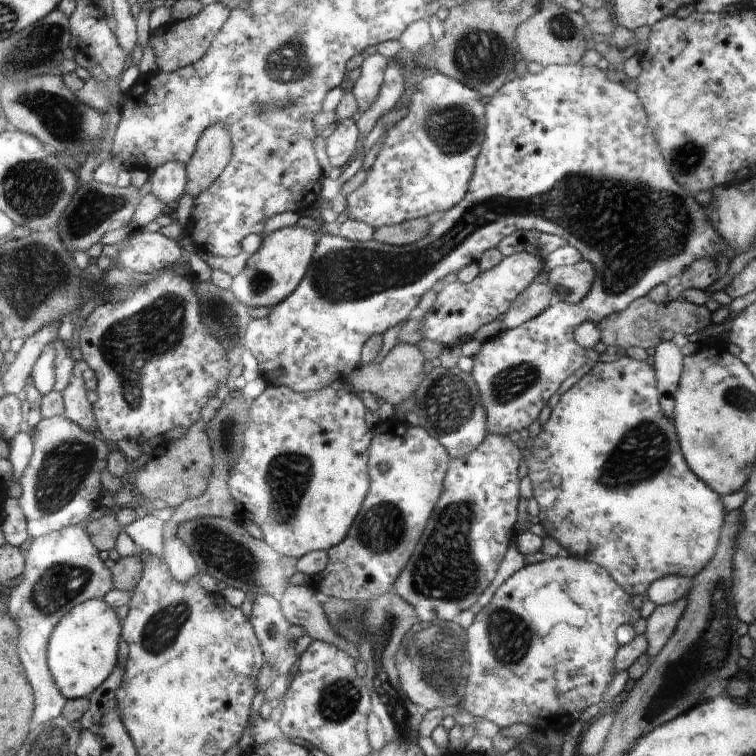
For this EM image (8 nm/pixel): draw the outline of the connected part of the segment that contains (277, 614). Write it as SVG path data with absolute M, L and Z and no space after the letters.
M257 594L250 617L256 634L260 634L260 642L264 642L263 654L268 654L267 662L275 666L279 675L287 674L294 664L298 664L301 654L296 652L293 624L283 613L279 598Z

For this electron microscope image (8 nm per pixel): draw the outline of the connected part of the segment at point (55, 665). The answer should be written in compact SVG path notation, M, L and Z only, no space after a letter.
M106 599L79 604L56 625L49 646L49 665L66 698L83 699L95 693L115 673L118 662L120 622Z

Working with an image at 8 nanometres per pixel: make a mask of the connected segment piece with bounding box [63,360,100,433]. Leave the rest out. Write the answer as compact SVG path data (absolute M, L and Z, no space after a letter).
M86 360L77 362L74 380L63 394L67 406L66 416L80 424L84 430L100 433L95 406L88 400L89 390L84 372L90 368Z

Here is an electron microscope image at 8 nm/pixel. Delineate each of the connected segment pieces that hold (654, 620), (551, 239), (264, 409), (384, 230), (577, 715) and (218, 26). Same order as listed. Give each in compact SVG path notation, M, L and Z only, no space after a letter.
M681 598L669 605L656 605L652 614L647 618L644 636L649 644L646 653L651 659L662 652L664 645L674 636L687 604L687 598Z
M518 229L503 238L497 249L504 257L514 253L529 252L533 255L539 255L544 260L553 250L566 244L567 242L558 235Z
M337 383L324 390L300 393L270 384L250 404L250 424L246 430L248 454L244 454L246 458L240 458L231 470L228 488L238 504L240 518L258 524L268 546L288 561L339 545L368 494L367 462L372 444L372 422L368 422L368 402L352 389L351 384Z
M426 217L407 220L399 225L381 226L373 232L372 240L389 245L411 245L424 238L431 226Z
M562 554L539 563L525 565L501 584L488 606L476 614L473 623L467 628L469 675L460 709L463 712L470 712L473 716L486 718L500 728L522 722L522 724L528 724L535 730L544 733L566 734L577 720L584 718L584 714L588 714L588 710L592 710L592 706L600 706L600 702L604 702L604 698L608 698L608 686L612 686L612 682L616 682L612 662L620 648L620 626L628 626L628 624L633 626L635 622L640 622L640 618L644 618L644 610L641 610L640 606L636 606L636 602L632 602L632 595L628 594L611 577L611 574L608 574L607 570L596 563Z
M210 4L200 10L200 14L188 18L188 20L169 22L165 26L158 27L150 32L149 43L155 54L158 70L174 72L178 68L194 64L199 61L210 48L216 34L222 30L230 10L224 4Z

